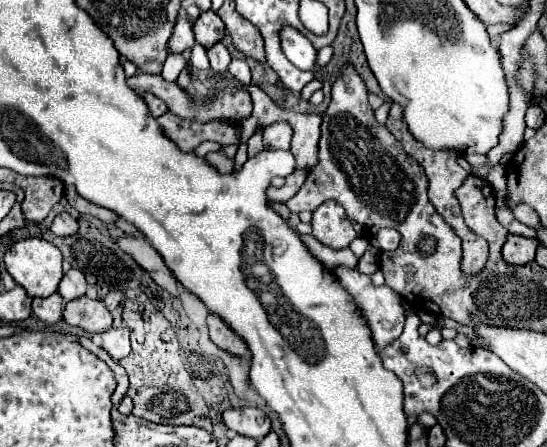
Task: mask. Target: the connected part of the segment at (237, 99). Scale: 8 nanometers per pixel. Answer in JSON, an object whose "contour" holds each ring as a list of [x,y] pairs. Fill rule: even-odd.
{"contour":[[[138,71],[134,77],[128,79],[128,85],[138,91],[138,93],[154,93],[156,97],[160,97],[162,101],[168,103],[168,109],[172,113],[176,113],[182,119],[188,121],[198,121],[198,123],[208,123],[208,121],[216,121],[216,119],[224,119],[230,125],[242,125],[244,119],[248,119],[252,115],[252,99],[248,93],[248,87],[236,87],[236,85],[228,85],[224,89],[216,89],[214,93],[208,93],[204,101],[196,101],[194,97],[190,97],[176,81],[164,81],[162,75],[148,75]]]}

